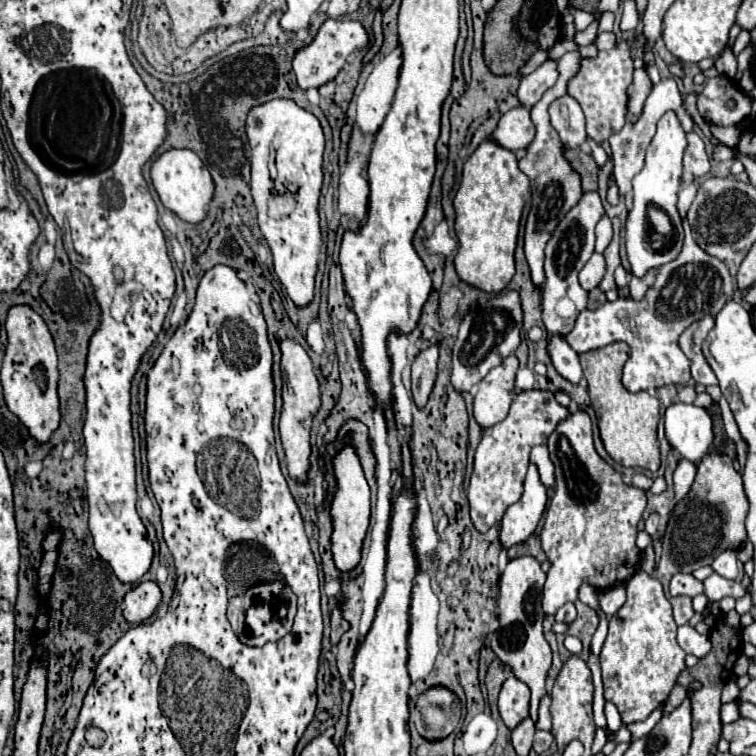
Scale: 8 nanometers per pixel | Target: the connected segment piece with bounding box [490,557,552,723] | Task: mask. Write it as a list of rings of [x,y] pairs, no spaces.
[[[518,557],[512,559],[504,575],[500,579],[500,593],[498,593],[498,621],[500,627],[492,635],[490,649],[496,653],[496,657],[506,665],[516,679],[528,685],[532,697],[530,697],[530,719],[538,721],[538,705],[540,699],[548,693],[546,691],[546,677],[548,669],[552,665],[552,651],[548,641],[544,639],[544,611],[542,611],[542,587],[546,581],[546,573],[540,569],[540,563],[530,557]]]

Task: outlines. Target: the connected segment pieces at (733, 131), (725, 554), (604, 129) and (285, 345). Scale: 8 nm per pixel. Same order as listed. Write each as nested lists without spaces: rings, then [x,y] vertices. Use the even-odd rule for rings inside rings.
[[[706,121],[706,125],[710,127],[712,135],[714,135],[720,143],[724,143],[724,145],[728,145],[728,147],[736,147],[736,143],[738,143],[738,139],[740,139],[740,131],[738,131],[736,127],[720,127],[720,125],[712,125],[710,121]]]
[[[724,549],[712,563],[712,569],[726,577],[726,579],[736,579],[738,575],[738,565],[736,565],[736,553],[732,549]]]
[[[620,43],[610,51],[600,51],[596,57],[582,57],[578,73],[568,81],[568,95],[584,109],[586,131],[598,143],[620,131],[626,123],[626,89],[632,83],[632,71],[630,43]]]
[[[282,339],[280,341],[280,351],[282,351],[282,401],[284,409],[280,415],[280,439],[282,447],[286,451],[286,467],[292,479],[296,481],[306,481],[306,471],[310,465],[310,431],[302,425],[304,419],[312,419],[314,413],[320,407],[320,389],[318,389],[318,379],[312,367],[312,359],[304,351],[302,345],[298,345],[294,339]]]

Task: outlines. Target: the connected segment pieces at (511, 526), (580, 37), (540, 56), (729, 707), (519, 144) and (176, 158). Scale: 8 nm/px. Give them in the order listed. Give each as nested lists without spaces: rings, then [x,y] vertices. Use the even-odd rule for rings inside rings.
[[[530,465],[524,481],[524,495],[506,509],[500,523],[500,543],[504,549],[524,543],[536,531],[546,501],[546,487],[538,479],[536,467]]]
[[[597,17],[587,29],[575,34],[574,40],[579,46],[586,46],[594,41],[597,35],[599,20],[600,17]]]
[[[536,51],[536,53],[528,59],[528,63],[518,71],[518,77],[524,77],[524,75],[532,73],[532,71],[534,71],[536,67],[540,67],[544,61],[546,61],[546,51]]]
[[[736,701],[722,705],[722,723],[732,723],[738,717],[740,717],[740,711],[738,711],[738,703]]]
[[[520,105],[500,117],[490,139],[508,151],[518,151],[530,145],[530,141],[534,139],[534,133],[536,131],[530,121],[530,111]]]
[[[168,149],[160,157],[154,159],[150,167],[150,177],[156,193],[160,195],[160,201],[166,209],[174,211],[180,219],[188,223],[198,223],[206,217],[204,207],[210,203],[214,193],[214,181],[200,161],[200,157],[190,149]]]

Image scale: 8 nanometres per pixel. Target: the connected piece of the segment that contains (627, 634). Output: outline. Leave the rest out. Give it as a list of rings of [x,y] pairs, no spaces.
[[[636,571],[628,585],[628,599],[608,623],[608,637],[600,653],[604,699],[618,707],[624,725],[644,721],[662,701],[668,699],[678,673],[686,667],[686,653],[676,643],[672,605],[656,577]]]

